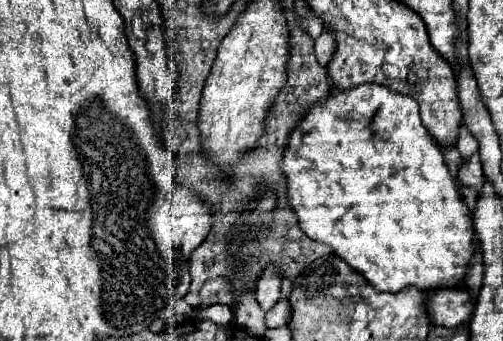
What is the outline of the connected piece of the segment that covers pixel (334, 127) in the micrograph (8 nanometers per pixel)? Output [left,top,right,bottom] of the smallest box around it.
[282,83,476,293]

